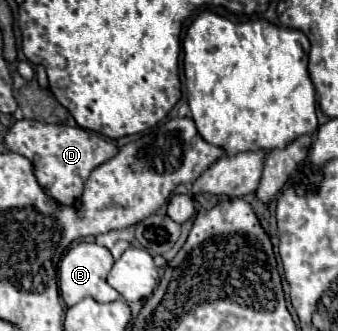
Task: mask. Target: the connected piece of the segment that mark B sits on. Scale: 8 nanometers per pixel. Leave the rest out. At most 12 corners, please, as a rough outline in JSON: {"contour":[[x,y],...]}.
{"contour":[[92,241],[60,263],[60,295],[76,305],[120,299],[106,283],[114,257]]}

